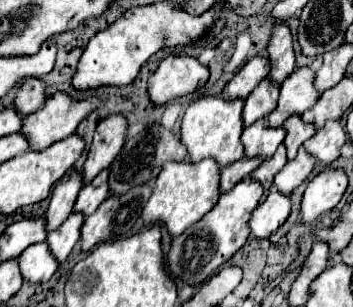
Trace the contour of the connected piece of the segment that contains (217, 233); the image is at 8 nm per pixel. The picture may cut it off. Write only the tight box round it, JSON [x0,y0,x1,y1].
[167,175,263,287]

